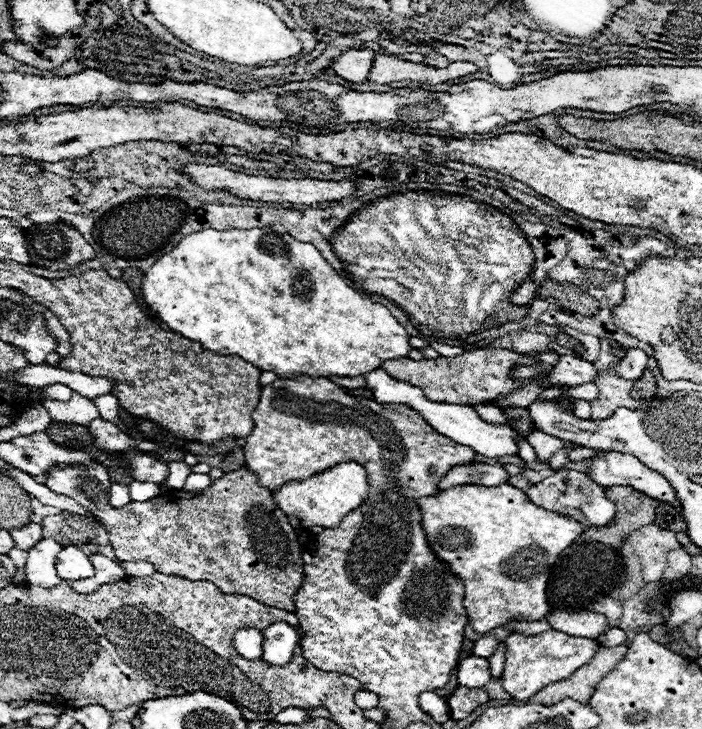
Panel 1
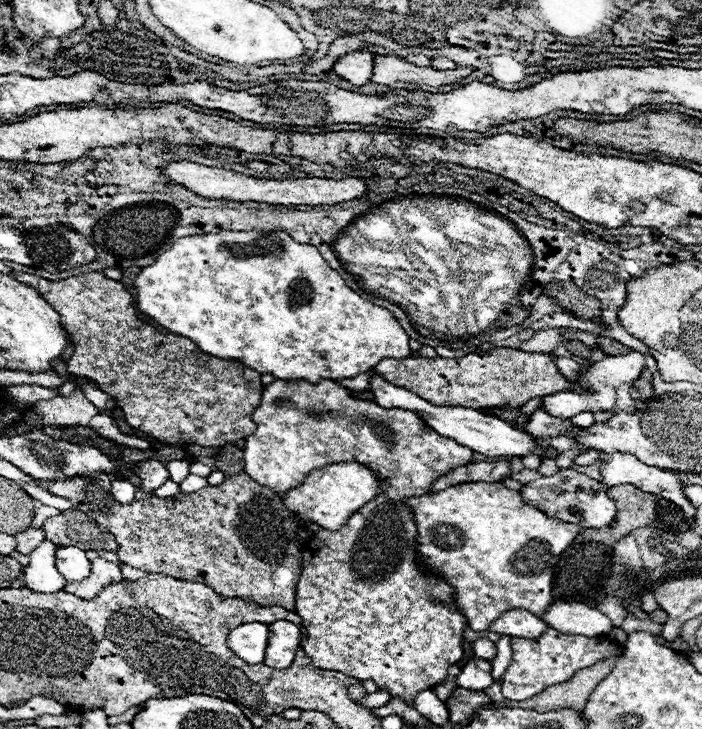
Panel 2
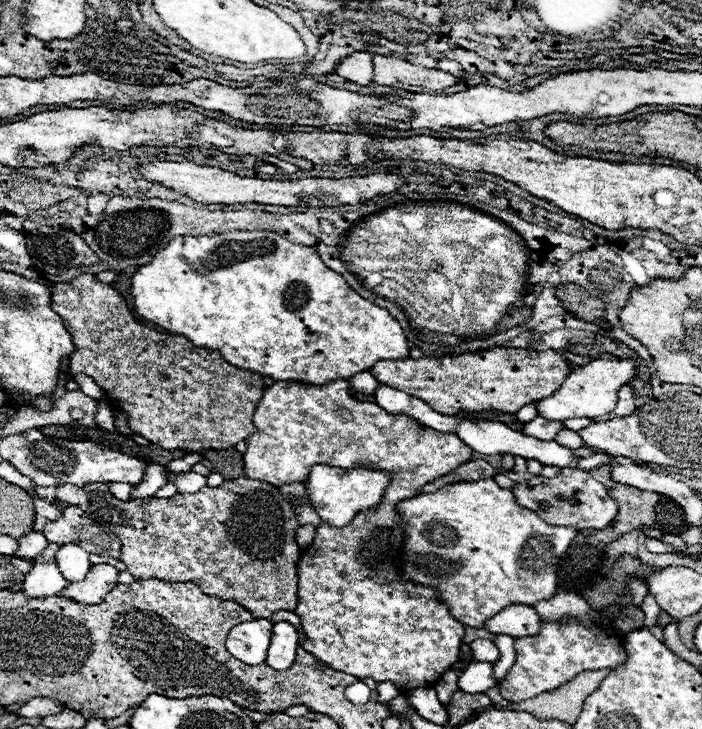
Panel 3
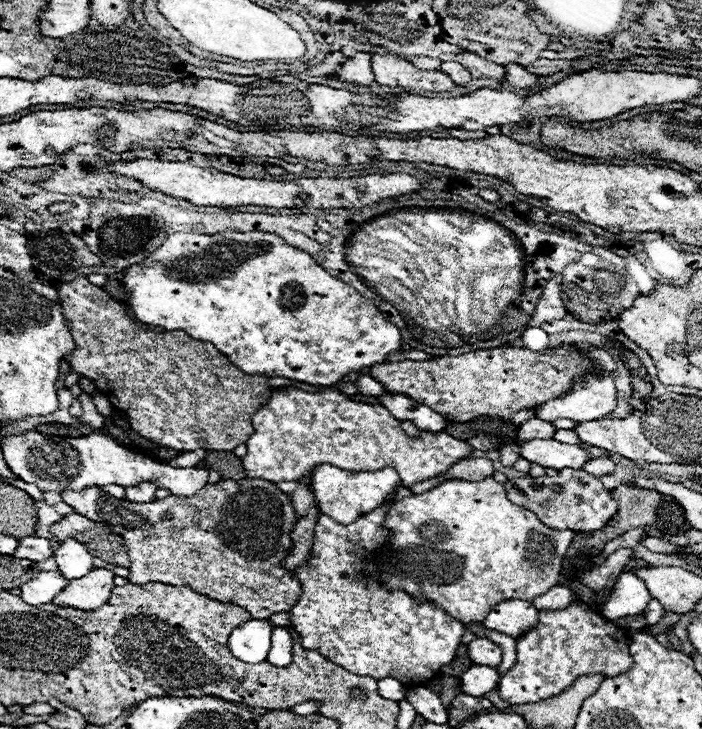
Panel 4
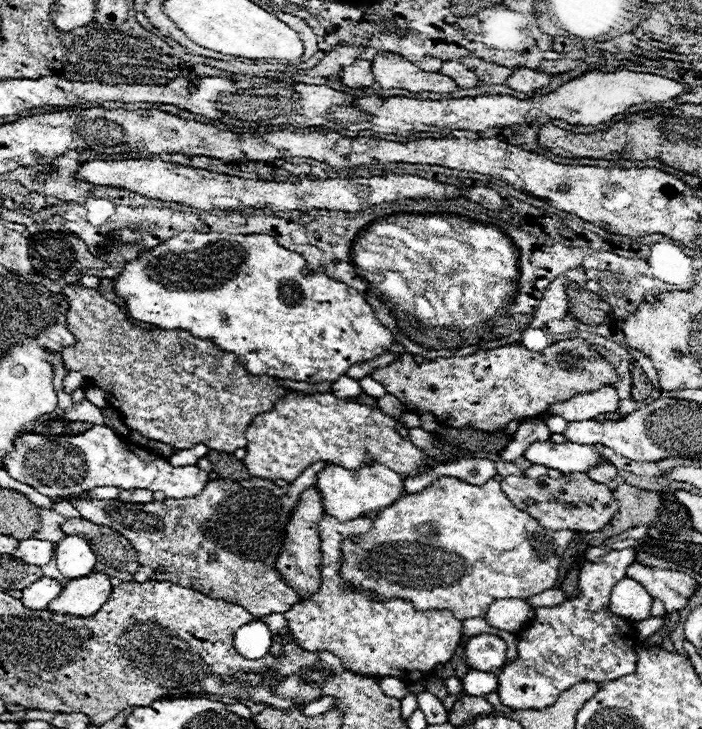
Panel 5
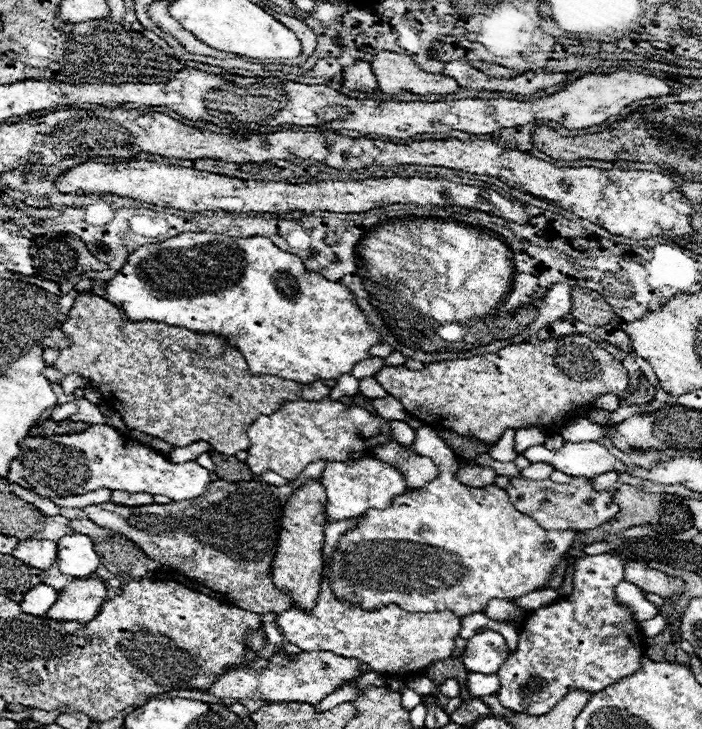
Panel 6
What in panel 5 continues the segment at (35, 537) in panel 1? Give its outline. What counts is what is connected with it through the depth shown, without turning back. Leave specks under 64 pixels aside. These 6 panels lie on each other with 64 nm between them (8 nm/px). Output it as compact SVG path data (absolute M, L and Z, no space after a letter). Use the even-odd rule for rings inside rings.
M26 538L26 540L20 540L20 546L14 550L12 556L34 566L44 566L54 556L54 544L48 540Z

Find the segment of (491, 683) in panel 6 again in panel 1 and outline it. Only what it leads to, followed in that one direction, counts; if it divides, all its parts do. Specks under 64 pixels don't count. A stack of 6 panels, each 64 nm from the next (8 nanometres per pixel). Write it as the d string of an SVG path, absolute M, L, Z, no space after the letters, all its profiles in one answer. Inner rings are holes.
M468 656L460 660L460 664L456 666L456 678L458 684L466 688L484 688L484 684L492 680L488 660L478 656Z

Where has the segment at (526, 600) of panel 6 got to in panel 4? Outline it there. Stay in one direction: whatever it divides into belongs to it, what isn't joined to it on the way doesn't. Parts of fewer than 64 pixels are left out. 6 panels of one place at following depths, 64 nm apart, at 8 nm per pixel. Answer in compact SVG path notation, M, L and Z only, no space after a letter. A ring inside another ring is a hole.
M554 586L546 594L542 594L542 596L538 596L538 598L532 600L532 604L534 604L536 610L564 610L572 602L580 602L580 600L566 586Z

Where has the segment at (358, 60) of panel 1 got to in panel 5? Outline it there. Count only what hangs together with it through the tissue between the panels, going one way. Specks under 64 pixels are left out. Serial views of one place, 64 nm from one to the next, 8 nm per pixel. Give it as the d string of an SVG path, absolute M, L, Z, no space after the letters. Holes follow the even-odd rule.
M356 58L356 62L352 66L342 68L340 82L350 86L350 88L370 88L370 86L374 86L374 74L370 70L370 60Z

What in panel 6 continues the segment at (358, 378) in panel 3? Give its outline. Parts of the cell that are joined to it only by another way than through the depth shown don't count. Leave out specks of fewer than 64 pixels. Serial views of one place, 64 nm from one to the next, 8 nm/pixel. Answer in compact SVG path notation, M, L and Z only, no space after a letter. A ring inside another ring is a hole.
M370 376L370 378L362 378L360 380L360 394L368 396L368 398L384 398L386 390Z

